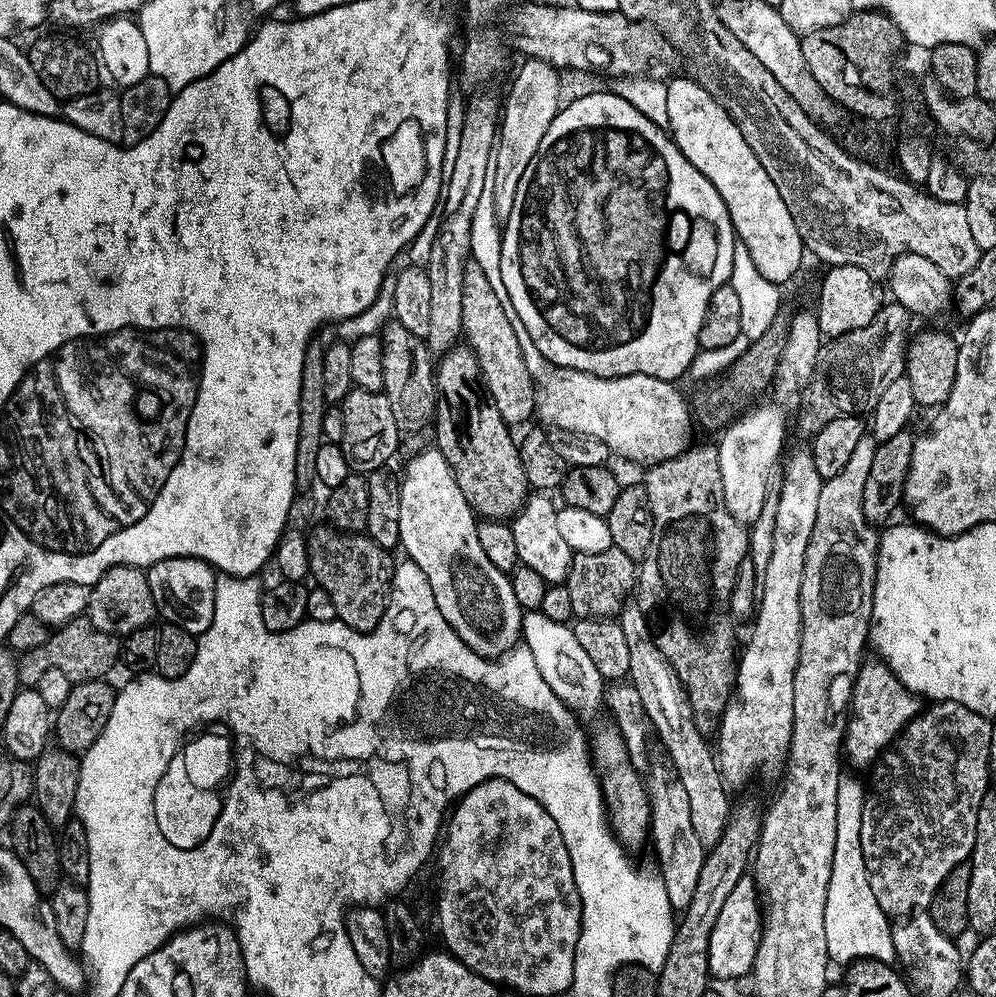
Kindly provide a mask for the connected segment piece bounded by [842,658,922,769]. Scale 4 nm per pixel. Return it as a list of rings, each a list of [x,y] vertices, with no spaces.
[[[872,658],[861,664],[844,730],[842,752],[847,763],[849,760],[854,767],[864,769],[875,764],[881,752],[891,748],[900,731],[921,711],[922,704],[916,693],[902,686],[883,660]]]

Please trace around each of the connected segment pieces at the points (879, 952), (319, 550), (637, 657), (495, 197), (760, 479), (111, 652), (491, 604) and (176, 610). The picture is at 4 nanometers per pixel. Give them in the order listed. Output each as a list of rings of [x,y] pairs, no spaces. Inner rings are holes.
[[[841,775],[838,782],[838,820],[834,822],[834,856],[830,866],[830,886],[826,890],[826,950],[833,965],[851,965],[857,960],[877,960],[883,964],[897,963],[892,937],[893,921],[878,906],[874,890],[870,890],[870,878],[866,870],[866,858],[862,858],[862,810],[864,809],[865,785],[860,785],[854,777]]]
[[[313,527],[308,536],[311,575],[314,580],[316,576],[315,583],[334,598],[338,619],[355,632],[372,632],[380,625],[380,619],[388,609],[394,560],[388,557],[391,556],[389,549],[378,546],[366,534],[327,527]]]
[[[628,602],[618,613],[622,634],[626,634],[626,646],[630,646],[630,670],[627,679],[644,707],[647,723],[656,731],[662,747],[668,751],[670,767],[676,771],[690,801],[690,822],[698,834],[698,842],[704,849],[713,848],[722,838],[728,821],[729,789],[720,774],[720,765],[714,748],[707,744],[705,733],[698,730],[696,715],[692,712],[690,698],[666,654],[658,650],[652,625],[645,609],[639,603]]]
[[[528,58],[524,62],[512,80],[508,101],[503,101],[498,143],[494,148],[494,179],[490,184],[490,200],[500,218],[507,218],[510,214],[514,206],[514,194],[518,194],[518,182],[522,182],[526,166],[530,166],[530,162],[538,154],[538,146],[542,146],[542,138],[546,130],[550,130],[550,122],[554,122],[562,107],[561,73],[558,69],[544,60]]]
[[[775,402],[760,404],[753,412],[747,412],[733,419],[723,429],[724,437],[718,440],[718,466],[722,470],[722,494],[730,514],[739,524],[751,526],[758,518],[758,514],[762,514],[766,494],[770,491],[768,479],[771,478],[775,468],[777,471],[782,453],[785,451],[784,415],[786,412]]]
[[[87,618],[72,620],[63,628],[57,628],[49,635],[47,642],[34,650],[23,653],[18,660],[18,678],[21,685],[35,686],[38,678],[46,674],[46,670],[62,670],[73,685],[86,683],[88,680],[98,680],[107,677],[122,656],[122,644],[119,639],[93,626]]]
[[[429,446],[425,452],[420,452],[408,464],[404,476],[400,480],[400,543],[405,548],[407,559],[414,561],[422,574],[428,576],[430,586],[434,590],[434,598],[438,610],[442,610],[442,618],[450,622],[450,626],[479,656],[489,658],[503,657],[505,652],[517,647],[521,643],[524,631],[524,613],[518,598],[514,598],[514,590],[509,573],[498,570],[490,558],[482,550],[482,542],[478,542],[477,513],[466,502],[462,490],[458,486],[452,467],[448,459],[443,456],[439,448]]]
[[[171,556],[165,560],[159,560],[157,564],[147,565],[148,581],[150,582],[150,594],[154,594],[156,611],[161,621],[182,626],[182,630],[193,634],[202,634],[214,622],[214,586],[217,573],[212,565],[205,560],[195,560],[193,556]]]

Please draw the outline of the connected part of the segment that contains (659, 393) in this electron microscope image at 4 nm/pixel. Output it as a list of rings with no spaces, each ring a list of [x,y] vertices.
[[[562,368],[553,373],[538,388],[538,416],[545,420],[545,425],[590,434],[606,442],[609,453],[617,452],[643,466],[673,460],[689,451],[693,443],[694,413],[673,381],[651,376],[649,372],[592,376],[589,372]]]

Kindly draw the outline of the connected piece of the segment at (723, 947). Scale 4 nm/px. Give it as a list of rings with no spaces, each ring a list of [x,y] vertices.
[[[745,878],[734,886],[730,898],[722,906],[718,914],[718,922],[714,922],[714,930],[710,934],[710,950],[708,951],[709,977],[718,979],[743,981],[751,973],[754,958],[760,945],[760,931],[764,929],[762,915],[762,897],[756,887],[755,879]]]

